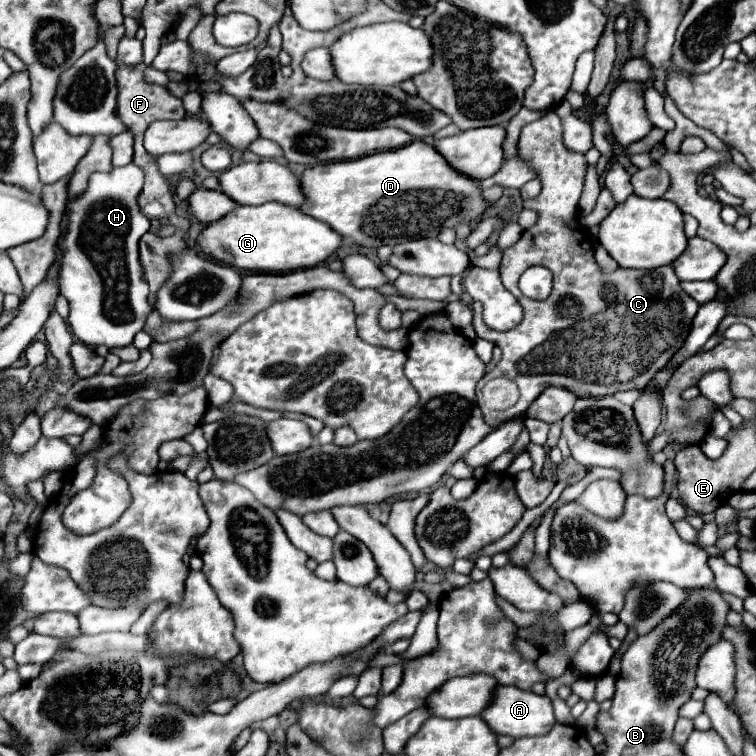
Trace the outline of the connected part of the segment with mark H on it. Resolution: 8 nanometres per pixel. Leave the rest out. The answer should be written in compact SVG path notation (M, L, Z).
M128 164L122 168L112 168L110 172L102 174L96 172L90 176L86 192L68 202L68 218L70 226L62 240L62 270L60 270L60 294L66 296L70 302L70 316L68 324L72 334L80 342L100 342L106 348L124 348L130 346L134 336L144 328L144 320L152 310L148 302L148 282L144 280L144 268L138 258L138 240L142 234L150 230L150 220L140 214L138 208L138 194L142 192L144 172L136 164Z

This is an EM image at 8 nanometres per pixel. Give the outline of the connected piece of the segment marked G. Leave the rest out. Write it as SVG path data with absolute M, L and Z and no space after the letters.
M268 202L262 206L238 206L222 220L204 228L198 242L204 254L228 266L252 272L288 272L322 264L342 246L344 238L328 224L306 216L300 208Z

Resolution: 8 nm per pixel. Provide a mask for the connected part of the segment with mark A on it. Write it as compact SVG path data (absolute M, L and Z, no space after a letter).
M512 686L496 688L494 700L488 706L488 712L482 712L482 718L496 734L508 734L512 738L544 736L552 730L552 724L556 722L552 700L548 696L540 696L540 694L534 694L532 690L520 690Z

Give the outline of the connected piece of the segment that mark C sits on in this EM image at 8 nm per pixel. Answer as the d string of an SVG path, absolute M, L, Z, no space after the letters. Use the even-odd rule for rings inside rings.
M548 110L542 118L522 128L518 148L520 148L520 156L536 168L536 174L542 182L542 192L534 200L524 202L524 208L538 212L538 222L532 228L524 230L522 238L514 246L502 250L502 262L500 262L502 284L506 290L510 290L516 296L516 300L524 310L524 316L522 322L512 330L498 332L498 330L490 330L484 324L481 302L474 301L472 304L472 324L478 338L490 340L502 350L502 360L498 362L498 366L492 372L488 372L476 385L476 404L484 412L484 422L488 422L492 428L508 418L524 414L528 406L536 400L536 396L548 386L564 388L572 392L576 398L610 396L622 390L638 390L646 386L648 380L652 380L656 372L684 344L690 332L692 318L696 316L700 306L680 288L680 280L676 278L672 266L660 266L652 270L618 268L612 274L600 272L594 260L592 244L588 240L590 238L588 230L578 222L578 200L582 194L588 164L584 154L572 152L564 146L562 122L554 110ZM530 266L544 266L554 274L554 288L546 300L526 298L518 290L518 278Z

